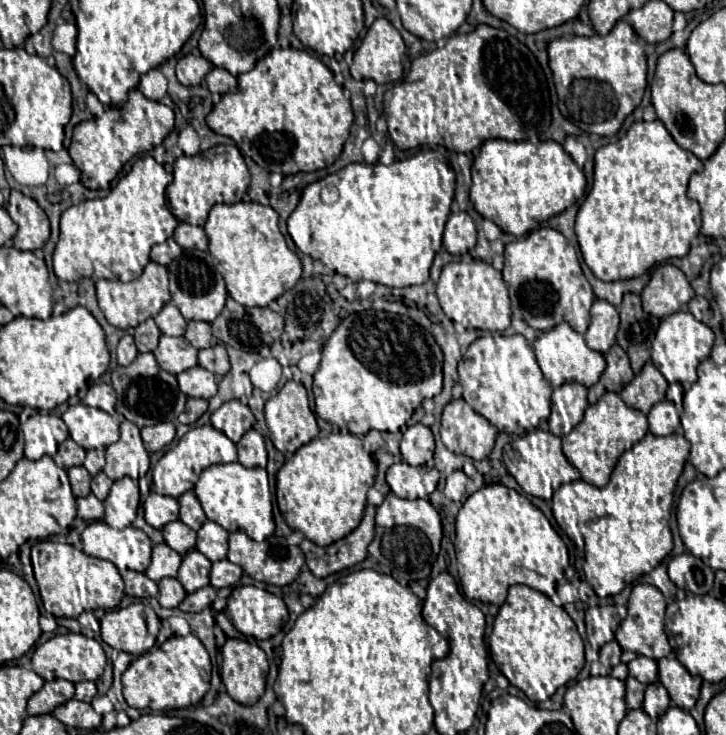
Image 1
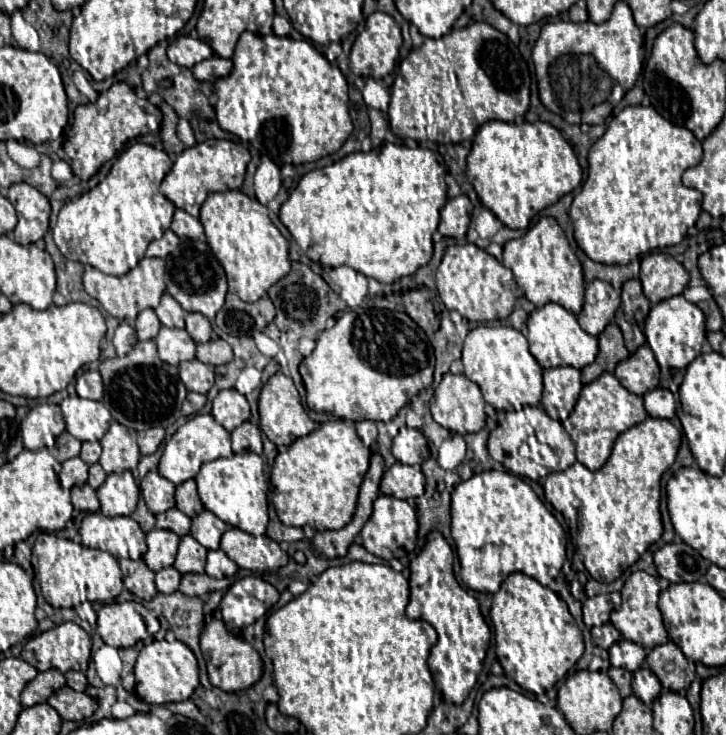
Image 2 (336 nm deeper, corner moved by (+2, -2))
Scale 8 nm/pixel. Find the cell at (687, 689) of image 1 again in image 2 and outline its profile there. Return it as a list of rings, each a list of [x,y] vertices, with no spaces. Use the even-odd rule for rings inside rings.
[[[674,642],[652,648],[646,656],[646,664],[658,676],[664,690],[684,692],[690,688],[690,682],[694,678],[692,664],[686,660],[682,650],[678,650]]]

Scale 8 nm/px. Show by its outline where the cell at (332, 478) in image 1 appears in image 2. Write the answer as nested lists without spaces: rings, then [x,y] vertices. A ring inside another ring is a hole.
[[[330,420],[326,424],[320,424],[320,428],[310,432],[306,438],[298,438],[294,446],[288,446],[284,452],[276,456],[270,472],[272,504],[276,508],[280,522],[286,526],[300,526],[300,528],[310,526],[318,532],[344,528],[354,516],[358,490],[364,480],[364,474],[368,472],[369,462],[370,450],[358,438],[356,428],[352,424],[346,424],[344,420]]]

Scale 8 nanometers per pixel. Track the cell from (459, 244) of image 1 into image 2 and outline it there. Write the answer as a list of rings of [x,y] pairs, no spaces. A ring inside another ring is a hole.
[[[462,194],[462,196],[450,198],[446,202],[446,206],[442,208],[438,232],[442,236],[462,240],[466,236],[466,230],[470,224],[470,210],[472,210],[472,204],[470,204],[468,196]]]

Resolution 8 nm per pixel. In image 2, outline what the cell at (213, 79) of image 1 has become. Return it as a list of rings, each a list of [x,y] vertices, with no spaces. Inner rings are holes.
[[[212,56],[206,62],[198,62],[198,66],[194,66],[192,72],[194,78],[198,78],[200,82],[216,82],[218,78],[224,78],[232,72],[232,62],[226,58]]]

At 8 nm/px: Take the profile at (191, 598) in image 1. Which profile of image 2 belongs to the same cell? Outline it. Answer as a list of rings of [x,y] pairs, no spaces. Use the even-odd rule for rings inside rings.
[[[184,574],[182,582],[180,582],[180,592],[186,596],[206,598],[210,592],[224,590],[228,586],[230,586],[228,578],[216,580],[216,578],[210,578],[208,574]]]

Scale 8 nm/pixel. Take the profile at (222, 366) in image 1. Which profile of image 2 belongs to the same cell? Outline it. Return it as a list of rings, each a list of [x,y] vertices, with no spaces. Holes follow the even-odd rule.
[[[216,338],[206,344],[198,344],[196,358],[208,366],[222,366],[232,362],[232,348],[222,338]]]

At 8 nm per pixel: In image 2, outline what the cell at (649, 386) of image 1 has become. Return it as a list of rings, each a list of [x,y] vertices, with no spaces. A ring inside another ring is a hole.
[[[646,344],[638,348],[626,362],[620,362],[614,370],[614,376],[628,392],[636,396],[644,396],[660,384],[658,362]]]

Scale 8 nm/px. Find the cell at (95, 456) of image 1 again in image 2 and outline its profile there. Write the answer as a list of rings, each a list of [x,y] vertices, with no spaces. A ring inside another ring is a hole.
[[[84,442],[84,444],[82,444],[80,458],[82,458],[82,460],[88,464],[88,466],[92,466],[92,464],[96,464],[96,462],[98,462],[100,452],[102,452],[100,442]]]

